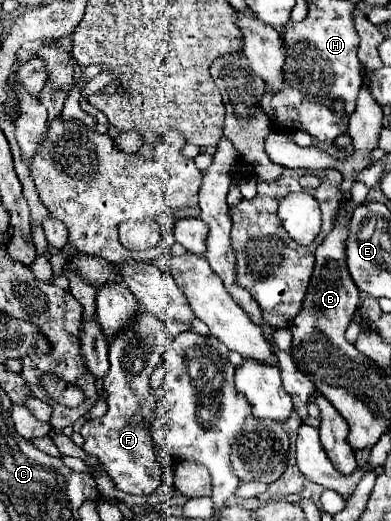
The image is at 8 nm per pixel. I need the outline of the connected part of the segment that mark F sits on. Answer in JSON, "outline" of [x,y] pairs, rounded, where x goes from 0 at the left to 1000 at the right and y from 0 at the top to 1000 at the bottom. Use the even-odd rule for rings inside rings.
{"outline":[[[358,593],[343,628],[297,643],[281,658],[281,712],[266,724],[266,747],[276,754],[276,789],[266,800],[235,804],[205,823],[215,841],[210,862],[225,877],[246,877],[256,889],[251,896],[225,893],[230,908],[276,912],[317,946],[389,950],[414,927],[419,904],[409,885],[399,885],[394,846],[384,839],[384,812],[404,777],[384,743],[384,720],[394,716],[435,658],[440,647],[425,639],[425,628]]]}

